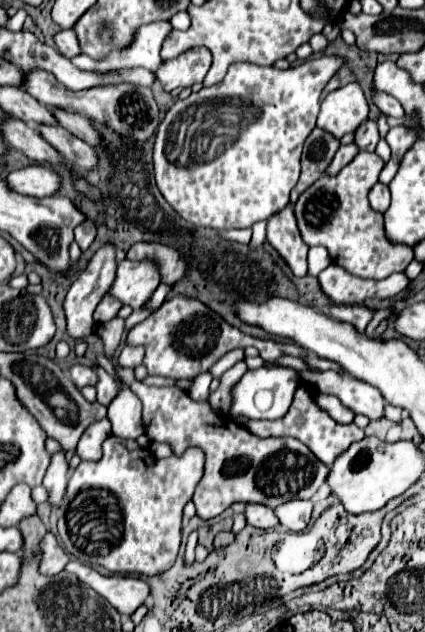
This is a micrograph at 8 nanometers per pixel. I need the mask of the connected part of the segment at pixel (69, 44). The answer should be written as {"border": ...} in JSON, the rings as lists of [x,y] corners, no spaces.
{"border":[[[60,30],[60,32],[54,36],[54,44],[56,44],[58,52],[60,52],[64,58],[74,58],[74,56],[80,54],[80,46],[78,46],[78,40],[76,40],[74,30]]]}

